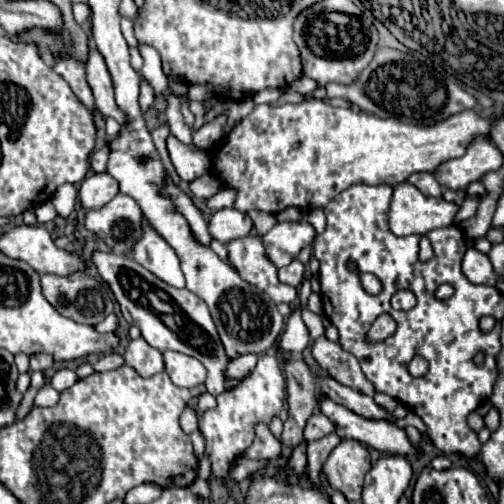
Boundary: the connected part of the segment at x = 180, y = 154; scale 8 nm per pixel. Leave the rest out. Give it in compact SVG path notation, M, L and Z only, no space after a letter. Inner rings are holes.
M172 134L168 136L166 146L168 146L170 160L172 160L176 172L178 172L178 176L180 176L182 180L190 182L190 180L194 180L196 176L202 176L204 172L208 172L210 158L206 156L206 152L182 144L182 142L180 142L176 136L172 136Z

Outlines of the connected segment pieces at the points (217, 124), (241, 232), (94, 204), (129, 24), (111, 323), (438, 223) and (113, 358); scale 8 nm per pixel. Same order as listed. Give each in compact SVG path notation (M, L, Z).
M222 110L212 122L206 122L202 128L194 130L192 132L194 144L202 150L208 150L210 146L214 146L222 138L222 130L226 126L226 120L228 120L228 110Z
M222 208L210 216L208 228L212 238L220 242L228 242L246 236L252 228L252 220L246 212L240 212L236 208Z
M108 172L88 176L88 178L80 184L80 190L78 190L80 204L82 204L82 208L84 208L86 212L96 210L96 208L102 208L102 206L108 204L116 194L118 194L118 184L116 184L116 180L114 180Z
M127 17L121 19L121 31L130 47L138 48L138 41L134 35L133 21Z
M115 313L108 315L105 321L94 326L95 330L99 333L113 332L117 329L119 320Z
M402 182L394 188L390 204L390 230L396 236L408 234L426 234L436 228L448 228L454 224L460 206L446 202L444 198L424 196L408 182Z
M110 352L110 354L106 354L106 356L102 356L96 364L94 364L94 370L96 372L104 372L104 370L116 370L116 368L120 368L124 364L124 358L120 356L120 354L116 354L116 352Z

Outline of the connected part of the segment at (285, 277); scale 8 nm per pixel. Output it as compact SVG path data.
M298 258L292 260L292 264L278 270L278 278L280 278L280 282L292 284L292 286L298 288L302 284L302 280L304 280L304 264Z

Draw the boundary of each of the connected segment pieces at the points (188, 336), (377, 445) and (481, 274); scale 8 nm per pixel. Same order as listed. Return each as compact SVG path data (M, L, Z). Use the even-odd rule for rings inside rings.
M92 250L88 252L88 260L96 266L102 280L114 292L114 298L120 304L120 310L126 322L138 326L142 332L142 338L150 346L158 348L160 352L174 350L174 352L194 356L208 370L208 378L204 382L206 390L212 396L220 396L226 390L224 388L224 368L228 366L228 356L216 332L216 326L210 318L208 306L202 298L198 298L194 292L186 288L180 290L180 288L168 286L166 282L156 278L152 272L148 272L138 262L124 258L124 256L116 256L114 252Z
M322 398L320 406L322 406L322 414L326 414L334 422L336 434L340 438L358 440L378 452L390 452L390 454L402 454L402 456L422 454L422 448L414 446L402 428L386 420L370 420L370 418L358 416L352 410L340 404L334 404L328 398Z
M468 248L462 260L462 272L472 284L488 284L494 286L498 280L496 270L492 268L492 262L486 254L478 252L476 248Z

